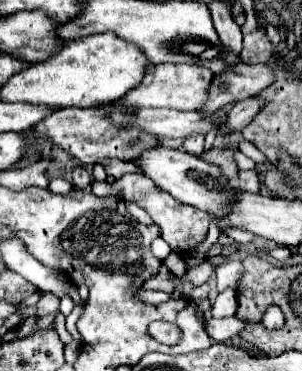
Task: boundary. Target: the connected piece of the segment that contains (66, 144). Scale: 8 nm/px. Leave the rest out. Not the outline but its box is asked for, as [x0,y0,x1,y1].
[32,108,158,164]

